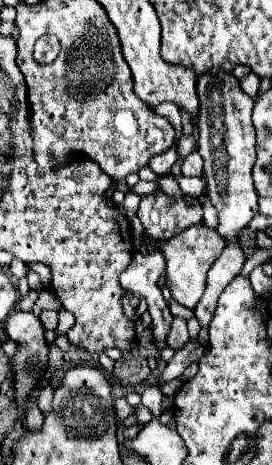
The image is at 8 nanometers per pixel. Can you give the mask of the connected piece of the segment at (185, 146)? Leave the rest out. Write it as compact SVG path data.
M184 135L184 137L180 139L180 143L178 143L178 155L184 157L184 155L196 151L196 147L198 147L198 139L196 139L196 135Z

